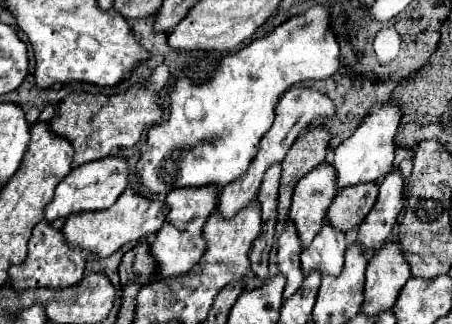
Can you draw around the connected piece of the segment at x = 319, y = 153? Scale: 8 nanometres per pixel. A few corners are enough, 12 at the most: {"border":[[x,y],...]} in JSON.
{"border":[[304,131],[282,161],[278,221],[296,183],[326,159],[330,133]]}

